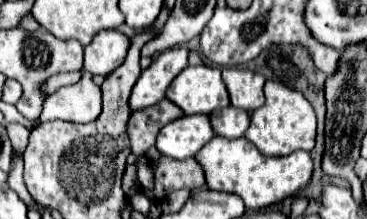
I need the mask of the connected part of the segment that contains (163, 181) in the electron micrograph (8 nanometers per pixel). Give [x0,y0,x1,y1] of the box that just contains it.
[150,157,206,201]

